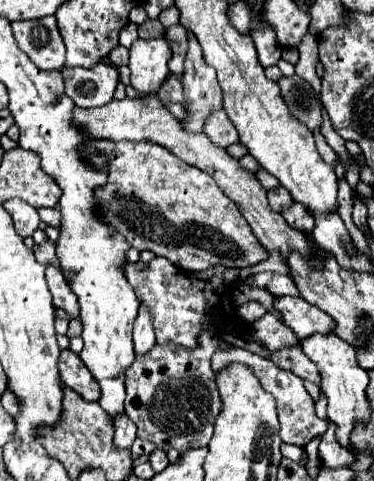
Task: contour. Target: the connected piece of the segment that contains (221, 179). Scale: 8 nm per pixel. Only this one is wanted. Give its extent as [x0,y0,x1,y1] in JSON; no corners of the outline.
[74,95,318,275]

